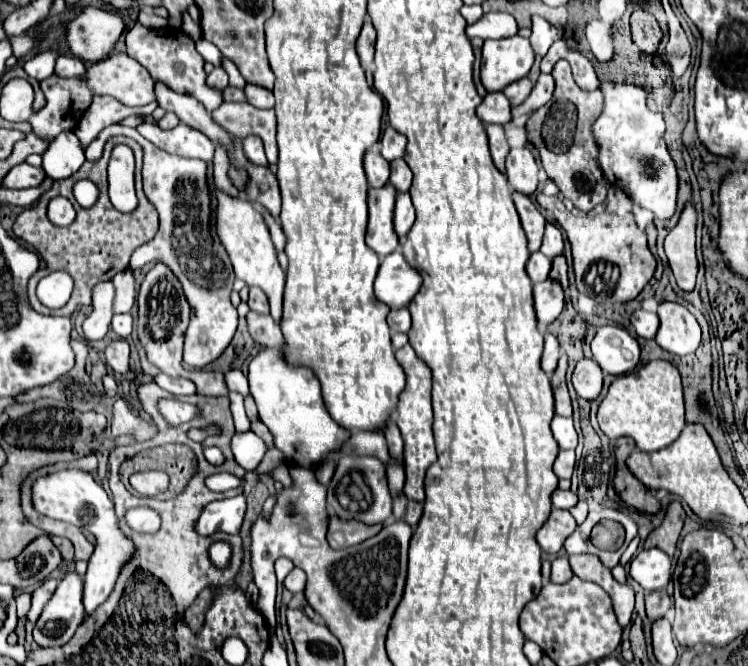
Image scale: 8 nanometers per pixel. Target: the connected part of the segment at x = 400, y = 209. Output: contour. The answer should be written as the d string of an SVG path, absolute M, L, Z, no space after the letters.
M398 194L396 196L396 210L394 210L394 232L398 234L398 238L404 238L408 234L408 230L414 224L414 206L410 200L410 194Z

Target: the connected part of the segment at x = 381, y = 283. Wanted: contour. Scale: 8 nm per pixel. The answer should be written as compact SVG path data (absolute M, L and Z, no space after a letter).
M400 250L384 258L382 268L378 268L378 276L374 280L374 294L380 302L388 304L390 308L408 306L418 288L420 274L416 274L416 270L404 262Z

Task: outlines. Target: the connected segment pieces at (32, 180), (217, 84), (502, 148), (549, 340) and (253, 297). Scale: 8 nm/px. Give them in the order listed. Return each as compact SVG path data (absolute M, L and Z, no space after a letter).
M18 164L14 166L2 180L2 188L8 190L22 190L22 188L32 188L38 186L44 180L42 168L34 168L30 164Z
M214 68L212 74L208 76L208 86L224 90L228 86L228 74L226 74L226 70L224 68Z
M486 124L486 132L488 132L488 140L490 140L492 160L494 160L496 168L500 172L504 172L504 160L506 160L506 156L510 152L508 138L504 134L504 128L502 126L496 126L496 124Z
M544 334L544 354L542 354L542 370L550 376L558 364L560 358L560 346L558 340L552 334Z
M250 288L250 300L248 300L250 310L258 312L258 314L270 314L270 306L268 306L268 298L260 288Z

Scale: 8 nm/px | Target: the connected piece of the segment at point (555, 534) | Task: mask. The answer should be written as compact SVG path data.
M554 508L552 514L548 516L548 520L542 524L542 528L536 534L536 540L540 544L540 548L546 554L556 554L564 540L576 530L576 520L572 518L572 514L568 510L558 510Z

